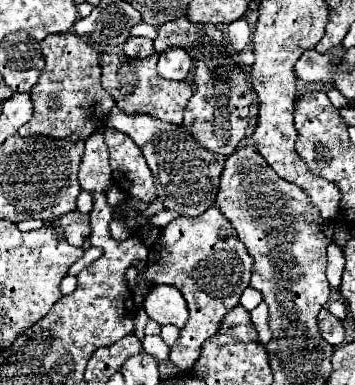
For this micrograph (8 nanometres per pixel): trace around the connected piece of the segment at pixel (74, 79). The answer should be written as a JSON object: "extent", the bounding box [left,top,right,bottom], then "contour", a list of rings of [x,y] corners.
{"extent":[18,33,114,139],"contour":[[[74,33],[48,35],[40,41],[44,69],[38,83],[30,89],[30,99],[34,105],[32,119],[18,131],[22,137],[34,133],[62,137],[62,139],[86,139],[96,129],[104,127],[108,111],[114,107],[114,99],[100,85],[100,53]]]}

